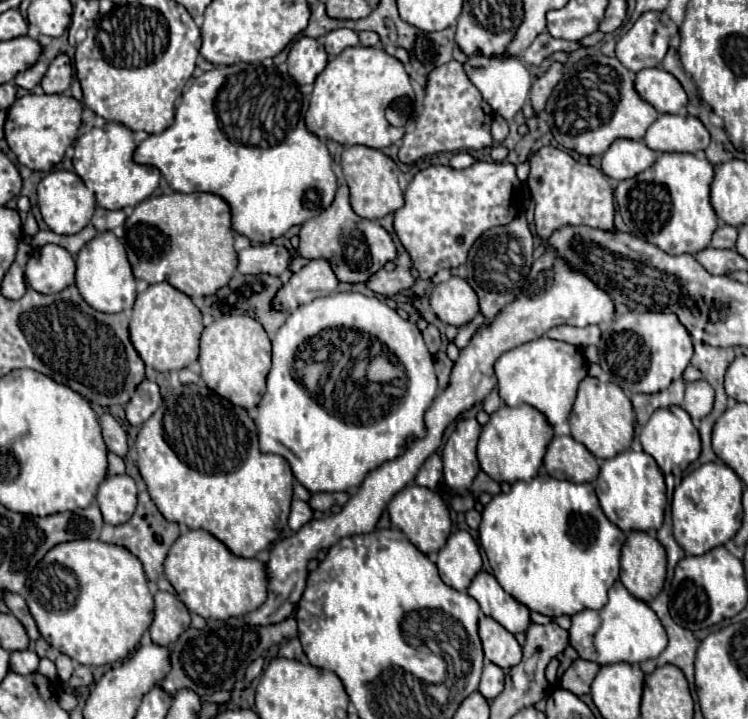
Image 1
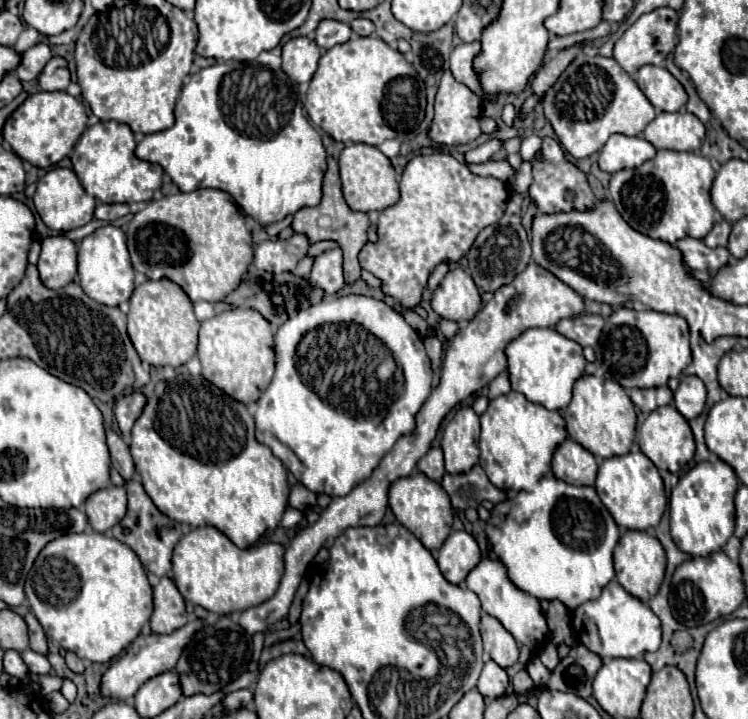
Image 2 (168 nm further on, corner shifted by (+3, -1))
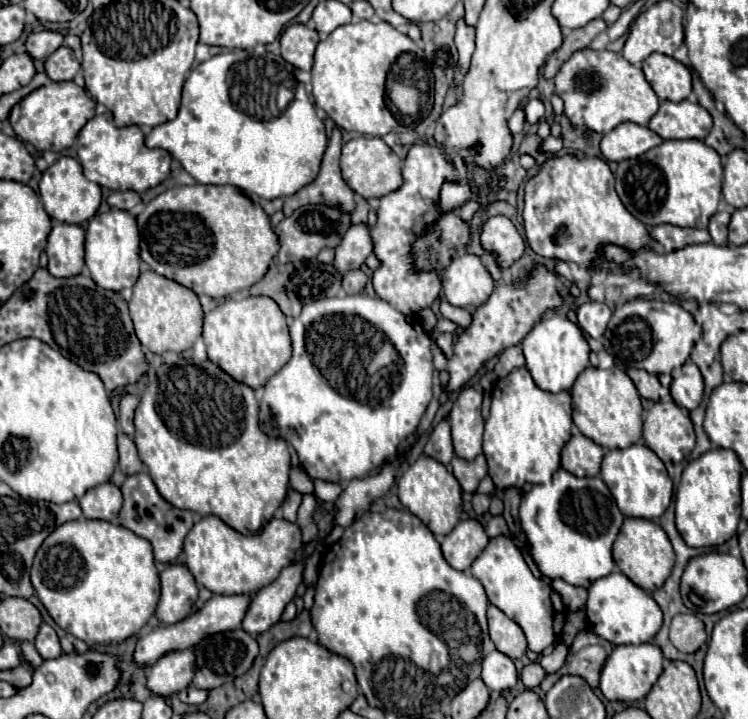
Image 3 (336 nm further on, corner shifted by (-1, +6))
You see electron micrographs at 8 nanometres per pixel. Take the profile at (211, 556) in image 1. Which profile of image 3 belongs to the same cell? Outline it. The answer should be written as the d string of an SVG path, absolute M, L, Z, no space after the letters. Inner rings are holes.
M204 516L188 532L184 540L186 566L194 574L196 582L212 590L214 594L254 594L260 588L274 582L280 570L294 562L294 556L302 550L302 534L298 524L284 518L272 518L262 532L244 536L224 524L218 516Z

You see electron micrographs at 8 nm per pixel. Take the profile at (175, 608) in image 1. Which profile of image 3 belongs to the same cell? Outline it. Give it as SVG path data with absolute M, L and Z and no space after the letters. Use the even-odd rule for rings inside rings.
M168 564L166 570L160 572L162 582L162 596L156 608L156 616L164 624L176 624L184 620L196 600L198 600L198 586L192 578L192 572L186 564Z

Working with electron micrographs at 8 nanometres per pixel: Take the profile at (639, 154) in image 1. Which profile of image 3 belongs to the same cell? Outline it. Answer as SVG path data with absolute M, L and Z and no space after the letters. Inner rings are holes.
M622 122L620 126L604 134L600 142L600 150L606 160L622 162L628 158L636 158L660 144L662 144L662 138L650 128L634 122Z

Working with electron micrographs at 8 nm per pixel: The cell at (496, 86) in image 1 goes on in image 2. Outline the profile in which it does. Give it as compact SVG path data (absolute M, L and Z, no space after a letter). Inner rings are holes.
M474 41L474 43L460 43L454 51L452 51L452 57L450 57L450 69L452 69L452 75L456 81L464 83L468 89L472 89L472 93L476 93L480 99L484 101L492 101L492 103L498 103L500 99L486 93L480 85L480 75L476 73L474 69L474 59L478 57L480 53L480 43Z

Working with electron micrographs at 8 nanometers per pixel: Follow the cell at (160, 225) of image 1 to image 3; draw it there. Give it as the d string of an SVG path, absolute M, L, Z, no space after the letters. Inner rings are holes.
M178 186L156 196L142 214L136 216L142 246L148 254L142 254L150 268L196 294L206 294L212 298L226 298L248 286L256 284L274 262L280 250L280 238L272 230L270 216L262 210L260 204L254 204L242 190L236 186Z

